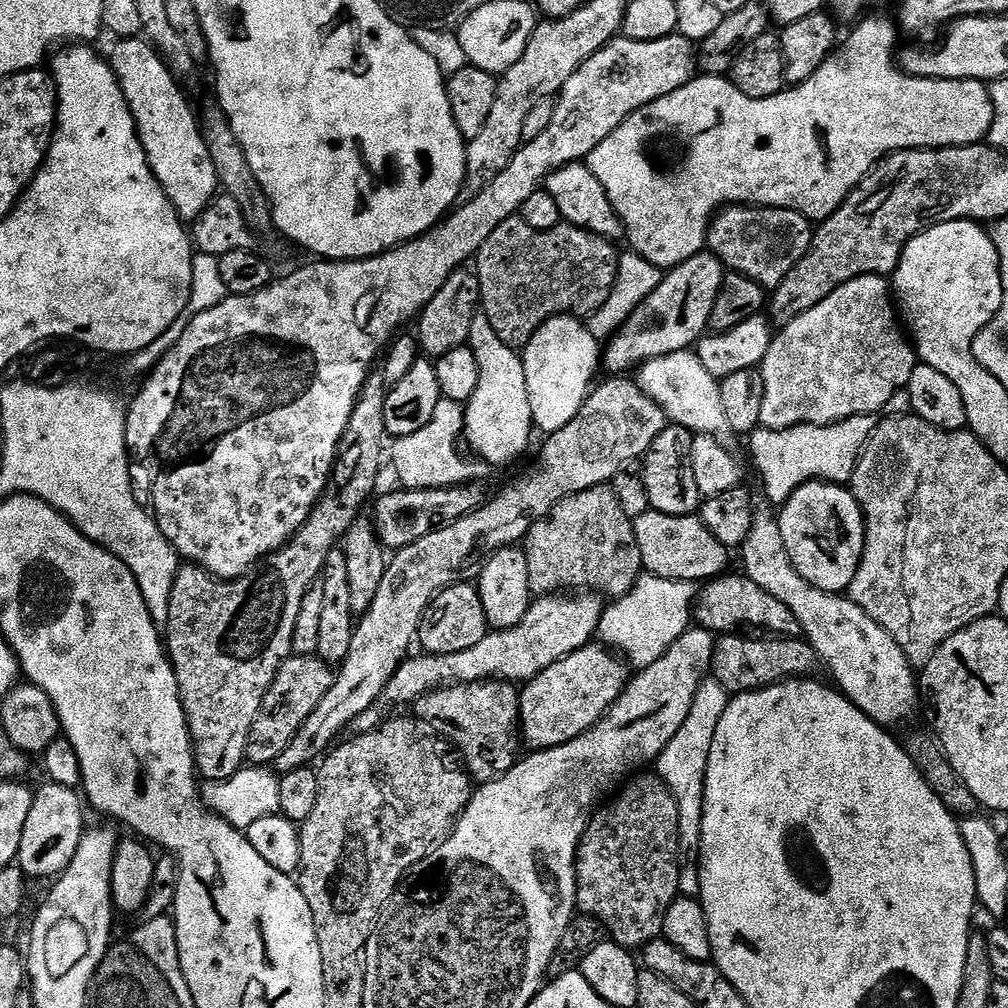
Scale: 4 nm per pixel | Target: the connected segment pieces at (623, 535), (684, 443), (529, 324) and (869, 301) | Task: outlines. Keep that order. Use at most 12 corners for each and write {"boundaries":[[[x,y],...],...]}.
{"boundaries":[[[615,487],[562,498],[528,531],[540,598],[631,591],[644,572]],[[680,424],[642,458],[653,512],[699,513],[694,433]],[[518,214],[474,257],[480,308],[523,350],[610,298],[621,253]],[[885,277],[773,335],[761,425],[887,409],[918,363]]]}

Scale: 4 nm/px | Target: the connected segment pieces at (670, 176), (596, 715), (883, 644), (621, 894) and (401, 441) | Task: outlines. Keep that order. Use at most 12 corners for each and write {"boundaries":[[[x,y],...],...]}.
{"boundaries":[[[869,15],[806,82],[701,75],[587,166],[671,270],[725,206],[825,220],[894,152],[981,143],[982,80]],[[593,642],[523,685],[529,749],[563,749],[630,679]],[[755,505],[743,575],[790,606],[839,691],[881,726],[915,714],[914,665],[847,595],[790,562]],[[633,775],[589,819],[577,909],[643,950],[682,892],[678,802]],[[442,398],[434,418],[390,448],[403,487],[479,481],[467,460],[465,405]]]}

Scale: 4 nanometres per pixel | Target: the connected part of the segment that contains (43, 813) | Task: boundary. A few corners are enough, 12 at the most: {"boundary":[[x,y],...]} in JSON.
{"boundary":[[75,788],[35,789],[18,857],[56,878],[86,835]]}

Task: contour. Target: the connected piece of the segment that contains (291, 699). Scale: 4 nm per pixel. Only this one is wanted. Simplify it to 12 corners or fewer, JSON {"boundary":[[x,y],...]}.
{"boundary":[[316,654],[278,670],[246,746],[272,766],[334,683]]}

